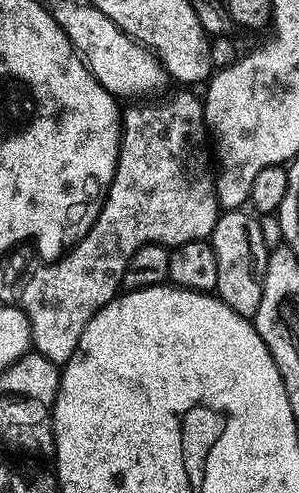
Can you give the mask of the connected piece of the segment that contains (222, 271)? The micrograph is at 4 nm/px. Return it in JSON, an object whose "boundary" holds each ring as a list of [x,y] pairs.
{"boundary":[[[231,209],[218,218],[208,238],[216,251],[216,296],[233,313],[247,319],[260,314],[260,299],[264,295],[264,275],[268,250],[262,234],[262,222],[253,212]]]}

